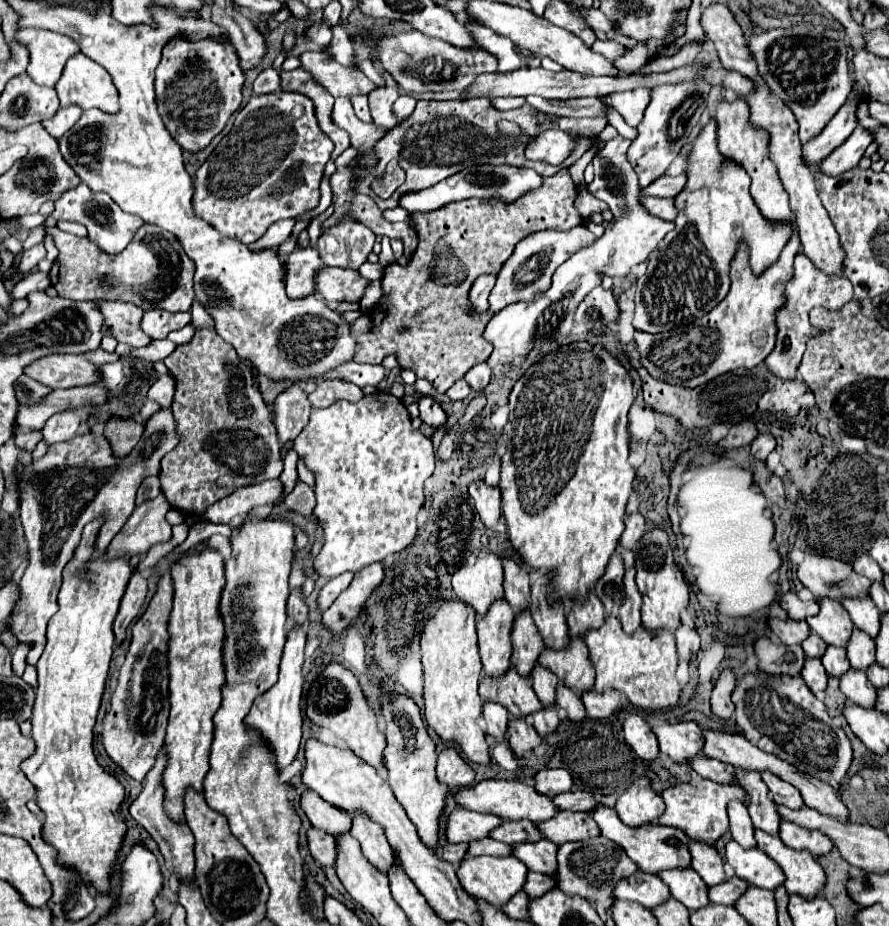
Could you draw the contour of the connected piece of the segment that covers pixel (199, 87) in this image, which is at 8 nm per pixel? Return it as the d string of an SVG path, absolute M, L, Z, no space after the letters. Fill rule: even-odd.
M175 37L165 45L161 63L155 69L155 95L159 115L171 137L185 151L201 151L209 141L223 131L229 117L241 105L241 89L245 73L239 69L237 51L229 41L205 37L191 41Z

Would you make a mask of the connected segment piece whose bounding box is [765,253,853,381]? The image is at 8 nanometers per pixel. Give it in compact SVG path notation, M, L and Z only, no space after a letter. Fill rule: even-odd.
M799 253L793 261L793 277L785 285L785 305L775 313L775 325L777 325L777 341L775 349L769 353L765 359L765 367L781 377L781 379L799 379L799 363L805 351L805 341L813 333L811 323L809 323L809 311L813 307L825 307L829 311L841 309L847 301L853 299L853 287L849 279L839 279L839 277L827 277L815 265Z

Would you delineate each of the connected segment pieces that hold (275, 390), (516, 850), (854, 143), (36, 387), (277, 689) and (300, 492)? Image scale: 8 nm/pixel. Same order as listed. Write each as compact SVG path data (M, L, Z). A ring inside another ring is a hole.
M261 377L261 395L265 399L267 405L271 405L275 401L275 397L285 389L285 383L275 383L275 381L267 381L265 377Z
M541 839L537 843L517 843L513 845L513 855L527 865L529 871L537 871L543 875L557 873L557 845L549 839Z
M857 127L851 133L851 137L821 163L821 169L825 169L825 173L829 175L837 175L857 167L859 159L863 157L863 151L869 147L871 141L873 141L871 133L863 127Z
M21 375L17 381L15 381L15 393L17 393L17 401L21 405L33 405L37 401L41 401L45 395L51 393L51 389L47 385L41 385L39 381L31 379L31 377L25 377Z
M293 627L287 633L279 681L269 691L265 691L261 697L257 697L257 701L253 703L253 707L249 711L249 717L245 719L273 747L275 755L277 755L279 769L287 767L295 759L297 749L299 749L299 741L301 741L301 721L303 721L303 717L301 717L301 689L303 689L301 665L303 665L303 649L305 649L305 631L303 631L303 627Z
M297 481L295 489L285 497L285 507L289 513L297 513L301 517L311 517L311 511L315 507L315 495L309 485L303 481Z

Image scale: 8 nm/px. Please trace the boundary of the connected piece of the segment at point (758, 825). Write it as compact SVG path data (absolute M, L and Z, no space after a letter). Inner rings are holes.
M739 771L739 773L741 775L737 777L737 783L749 793L747 795L749 797L747 809L749 809L749 815L751 815L755 829L761 829L769 835L777 835L781 817L777 815L775 805L769 799L769 789L765 787L761 775L751 773L751 771Z

